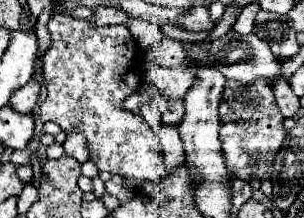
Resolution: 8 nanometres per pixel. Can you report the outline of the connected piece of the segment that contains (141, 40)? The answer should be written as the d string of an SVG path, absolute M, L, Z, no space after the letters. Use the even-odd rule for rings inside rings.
M128 17L128 29L130 29L132 37L138 41L138 45L142 45L142 47L150 47L150 45L162 41L162 37L164 37L164 33L158 25L138 19L138 17Z

